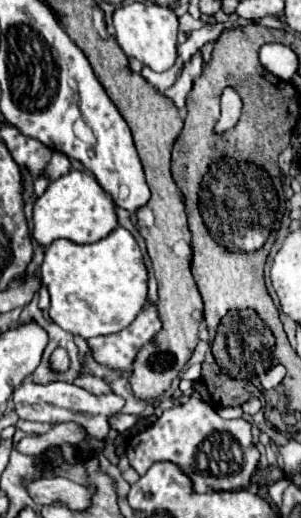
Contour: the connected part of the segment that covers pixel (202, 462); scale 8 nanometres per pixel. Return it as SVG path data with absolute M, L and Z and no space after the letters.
M195 397L163 411L147 431L135 435L127 447L127 457L139 475L155 461L177 463L191 477L197 493L247 489L259 463L259 451L251 439L251 423L245 419L221 419L211 405Z

